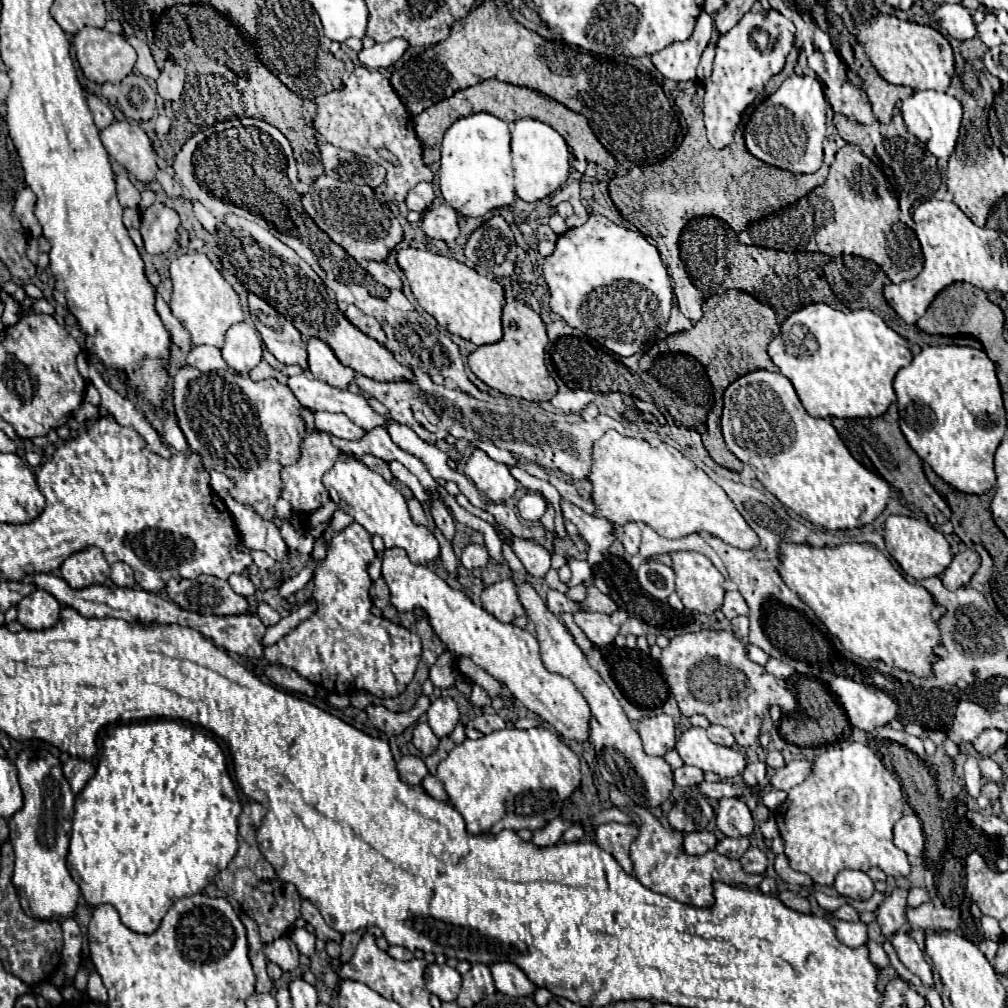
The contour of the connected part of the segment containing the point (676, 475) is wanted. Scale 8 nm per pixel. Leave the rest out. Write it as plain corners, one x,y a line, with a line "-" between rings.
606,431
592,451
590,483
594,487
596,517
604,517
610,523
646,523
666,539
706,531
738,549
756,549
760,543
724,489
672,445
652,447
648,441

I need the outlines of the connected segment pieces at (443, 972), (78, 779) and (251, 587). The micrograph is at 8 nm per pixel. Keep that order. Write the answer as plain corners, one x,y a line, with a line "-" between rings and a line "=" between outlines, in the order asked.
428,965
424,979
426,989
440,1001
454,1001
460,993
460,973
448,965
=
70,757
64,763
64,775
70,781
70,787
74,793
80,793
82,787
88,783
88,779
94,775
94,767
90,761
82,761
76,757
=
232,575
228,579
228,583
232,585
232,589
238,593
238,595
244,595
244,597
252,597
256,593
256,585
250,581
250,577
246,575

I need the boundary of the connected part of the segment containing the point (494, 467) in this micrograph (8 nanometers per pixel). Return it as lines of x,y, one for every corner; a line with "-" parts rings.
474,449
464,465
466,477
470,477
476,487
494,503
508,501
516,491
516,479
512,477
508,465
490,459
482,449

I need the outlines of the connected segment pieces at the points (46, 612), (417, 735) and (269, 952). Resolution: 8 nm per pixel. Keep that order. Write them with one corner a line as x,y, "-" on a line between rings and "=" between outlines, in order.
44,589
32,591
18,605
18,623
24,629
48,629
60,617
60,603
=
418,723
416,729
414,729
412,743
416,745
416,749
418,749
422,755
432,755
432,753
438,749
440,739
434,735
434,731
430,729
428,723
=
288,935
278,937
270,943
264,943
264,955
268,957
268,961
276,963
282,971
290,973
298,967
298,955
300,953

